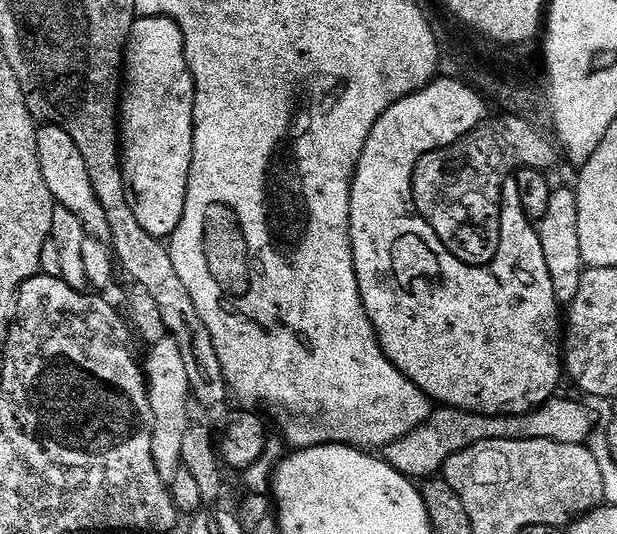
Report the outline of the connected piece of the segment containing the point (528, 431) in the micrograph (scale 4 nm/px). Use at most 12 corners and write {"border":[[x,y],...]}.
{"border":[[555,395],[528,413],[438,407],[385,446],[411,479],[488,439],[586,445],[590,413]]}

